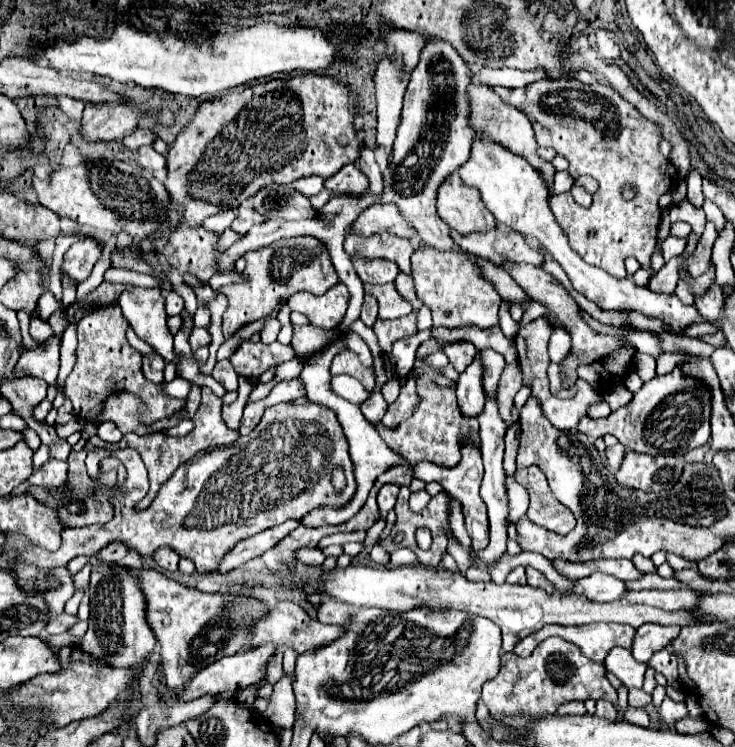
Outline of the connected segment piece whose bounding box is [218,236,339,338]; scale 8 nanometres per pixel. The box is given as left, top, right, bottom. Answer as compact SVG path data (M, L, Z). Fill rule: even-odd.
M297 236L297 238L281 238L265 248L259 248L259 250L251 250L245 254L245 260L247 260L247 268L241 272L243 280L245 282L237 282L237 284L231 284L218 289L228 299L228 307L223 314L223 334L225 338L231 338L235 332L239 332L245 324L253 322L253 320L259 320L259 318L265 318L267 314L271 314L275 310L275 306L283 300L283 298L289 298L291 294L307 288L309 292L313 294L323 294L325 290L329 290L333 284L339 282L337 274L335 274L335 268L331 264L331 258L329 258L329 252L327 248L313 236Z

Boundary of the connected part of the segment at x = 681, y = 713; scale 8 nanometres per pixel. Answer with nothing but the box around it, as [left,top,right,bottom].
[645,696,689,729]

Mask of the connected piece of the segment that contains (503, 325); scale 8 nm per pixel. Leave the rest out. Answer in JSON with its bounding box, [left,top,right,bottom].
[499,299,519,339]

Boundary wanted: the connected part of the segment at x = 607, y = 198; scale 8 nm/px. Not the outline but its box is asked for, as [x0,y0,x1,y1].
[495,80,677,278]

